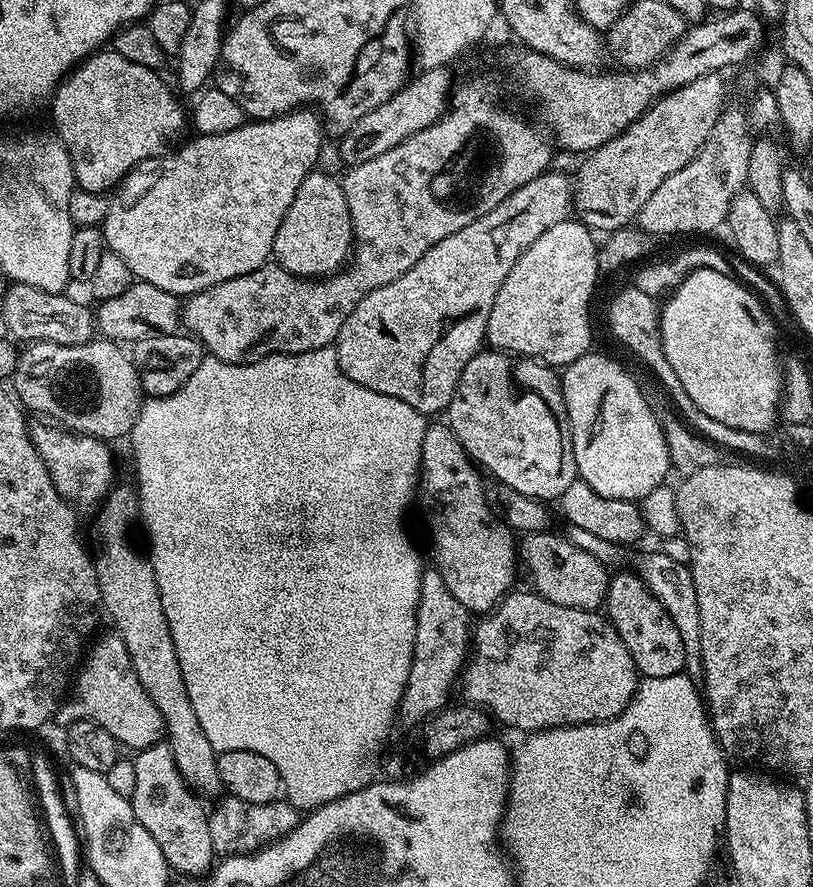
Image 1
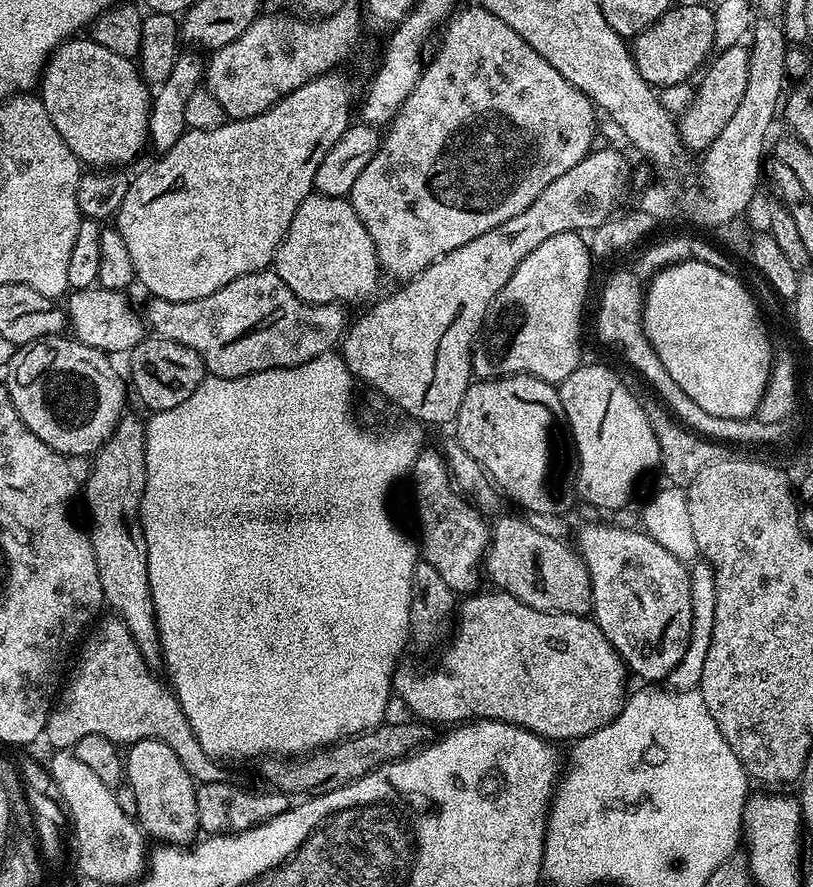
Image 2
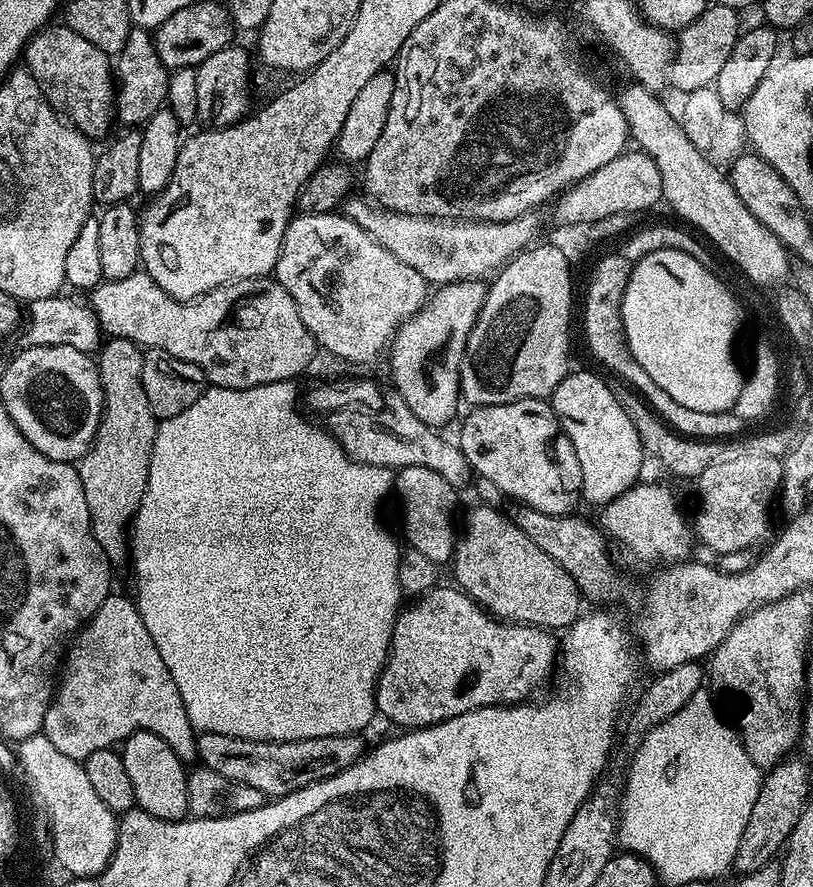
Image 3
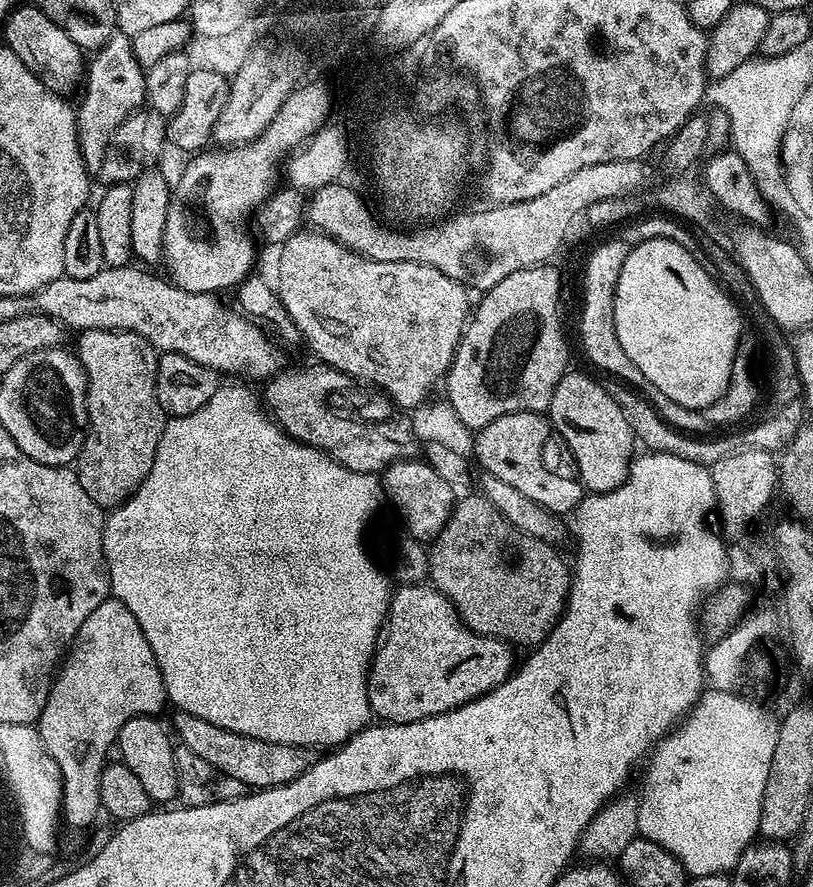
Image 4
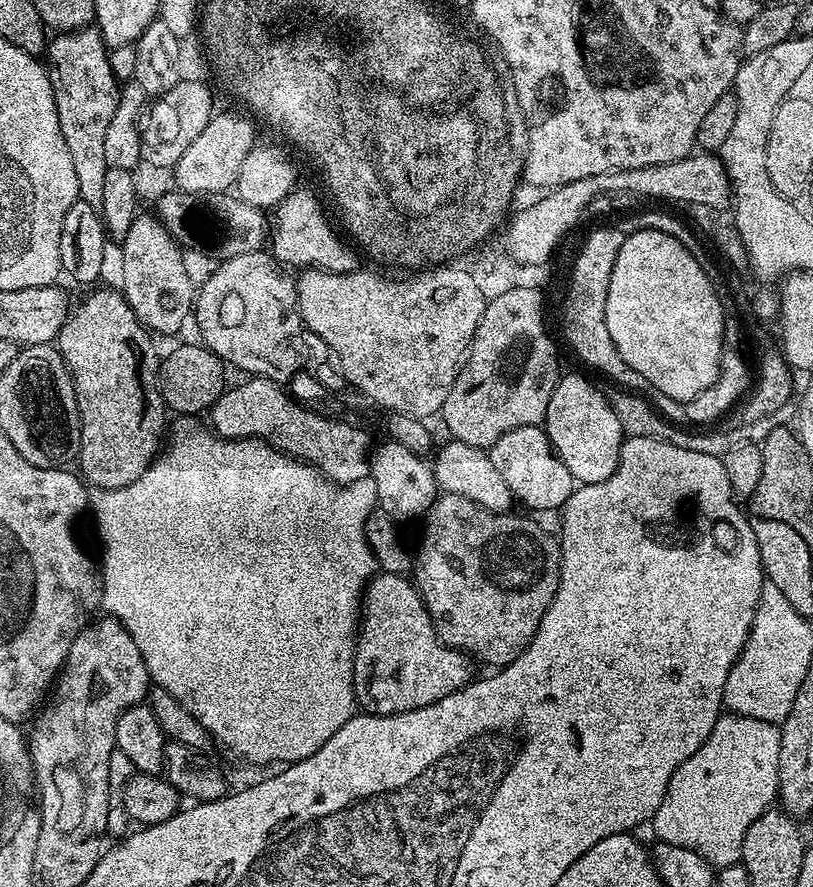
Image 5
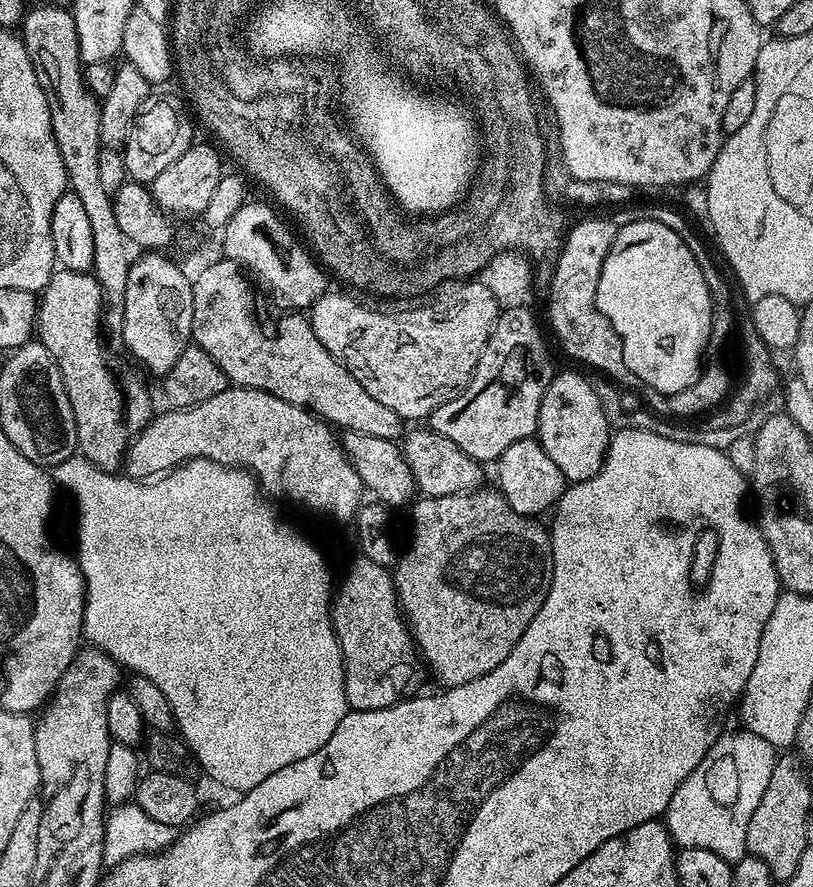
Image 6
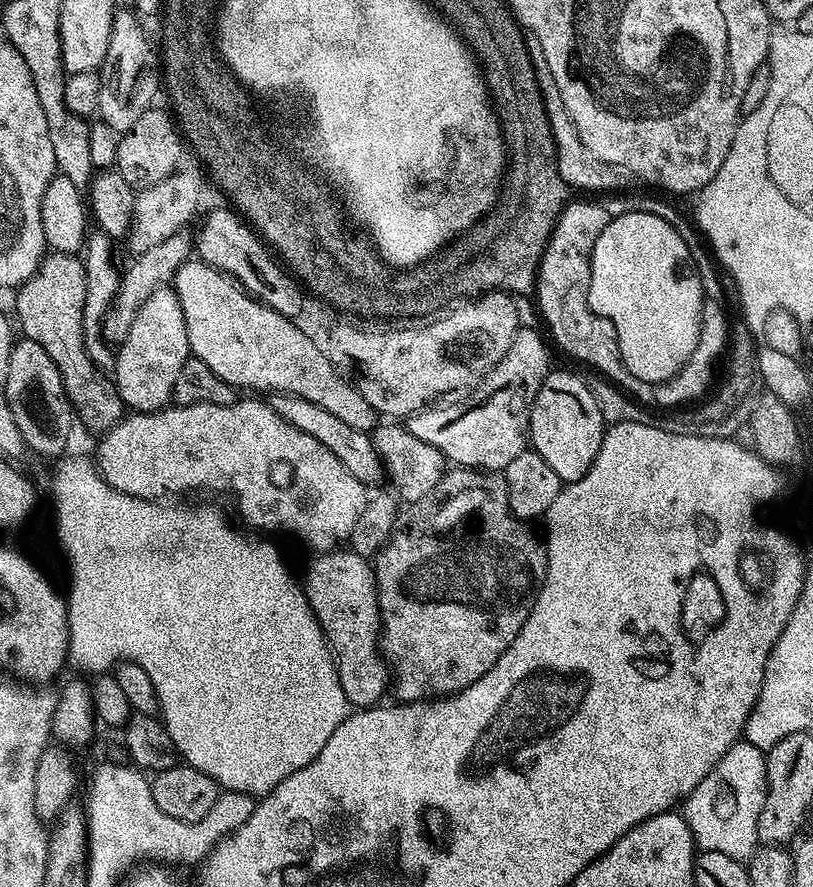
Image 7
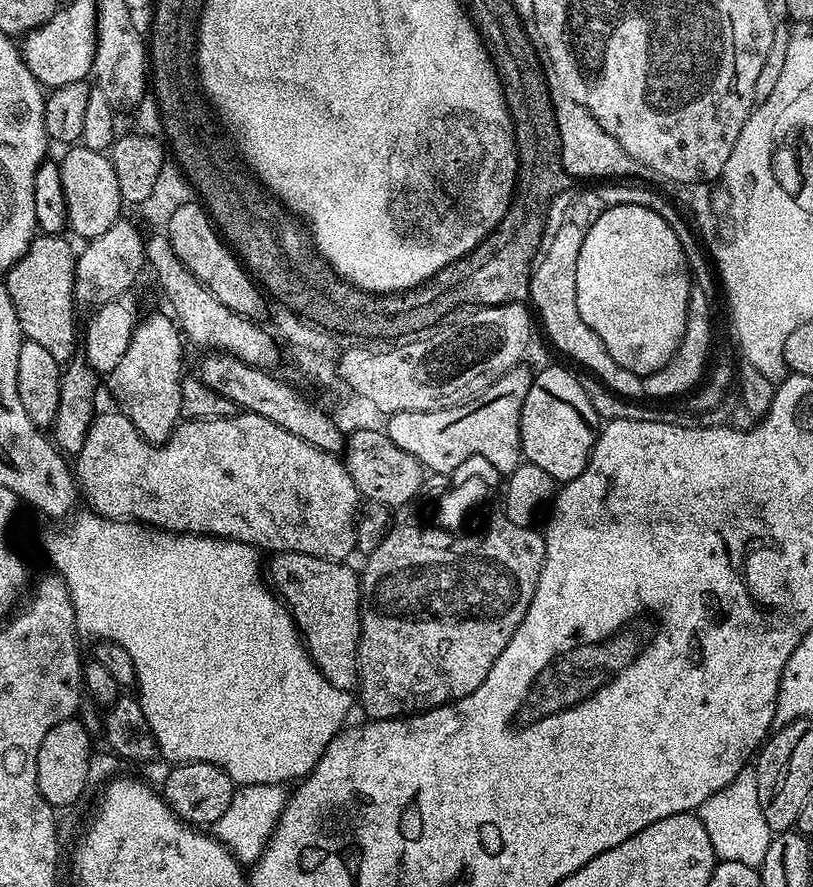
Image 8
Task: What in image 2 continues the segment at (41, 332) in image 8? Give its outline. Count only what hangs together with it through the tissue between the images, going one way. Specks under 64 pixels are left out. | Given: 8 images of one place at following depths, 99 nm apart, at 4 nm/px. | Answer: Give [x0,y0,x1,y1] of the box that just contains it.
[82,414,161,666]

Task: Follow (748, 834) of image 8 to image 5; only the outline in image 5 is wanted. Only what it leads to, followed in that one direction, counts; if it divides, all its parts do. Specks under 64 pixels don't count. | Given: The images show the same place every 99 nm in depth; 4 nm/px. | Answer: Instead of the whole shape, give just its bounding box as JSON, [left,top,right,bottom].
[652,715,782,869]

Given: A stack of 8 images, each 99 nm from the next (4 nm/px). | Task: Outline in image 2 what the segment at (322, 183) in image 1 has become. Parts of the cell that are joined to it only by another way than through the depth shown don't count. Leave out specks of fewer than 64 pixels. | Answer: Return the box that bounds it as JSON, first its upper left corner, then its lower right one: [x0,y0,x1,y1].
[274,194,382,306]

